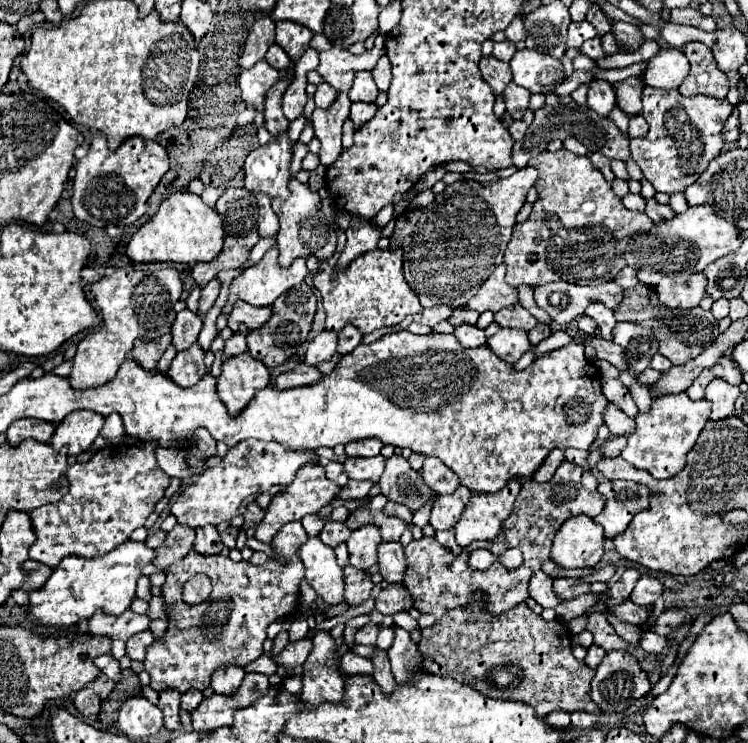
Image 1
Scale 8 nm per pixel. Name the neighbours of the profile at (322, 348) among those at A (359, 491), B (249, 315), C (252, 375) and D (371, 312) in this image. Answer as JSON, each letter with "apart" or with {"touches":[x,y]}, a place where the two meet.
{"A":"apart","B":"apart","C":"apart","D":{"touches":[331,330]}}

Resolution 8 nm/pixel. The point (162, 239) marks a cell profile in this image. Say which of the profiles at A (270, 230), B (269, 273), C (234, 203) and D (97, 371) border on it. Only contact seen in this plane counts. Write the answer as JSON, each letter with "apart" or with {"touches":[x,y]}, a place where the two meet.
{"A":"apart","B":"apart","C":{"touches":[224,239]},"D":{"touches":[147,263]}}

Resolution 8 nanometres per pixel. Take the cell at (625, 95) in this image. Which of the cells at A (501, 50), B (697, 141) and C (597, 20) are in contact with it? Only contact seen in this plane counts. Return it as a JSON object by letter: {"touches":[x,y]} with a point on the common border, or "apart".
{"A":"apart","B":{"touches":[641,100]},"C":"apart"}

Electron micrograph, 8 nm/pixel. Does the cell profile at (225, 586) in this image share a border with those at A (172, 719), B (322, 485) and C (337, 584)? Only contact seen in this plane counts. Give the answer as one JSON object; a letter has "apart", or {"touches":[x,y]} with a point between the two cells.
{"A":{"touches":[165,689]},"B":{"touches":[282,527]},"C":{"touches":[299,557]}}

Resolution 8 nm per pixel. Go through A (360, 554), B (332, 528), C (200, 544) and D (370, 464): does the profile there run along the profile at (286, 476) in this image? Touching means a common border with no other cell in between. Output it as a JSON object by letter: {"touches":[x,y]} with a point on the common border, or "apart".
{"A":"apart","B":"apart","C":{"touches":[205,525]},"D":"apart"}

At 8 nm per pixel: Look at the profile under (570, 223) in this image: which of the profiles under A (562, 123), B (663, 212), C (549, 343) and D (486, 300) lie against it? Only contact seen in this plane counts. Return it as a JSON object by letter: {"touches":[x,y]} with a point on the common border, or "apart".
{"A":{"touches":[535,156]},"B":{"touches":[648,217]},"C":"apart","D":{"touches":[505,279]}}

